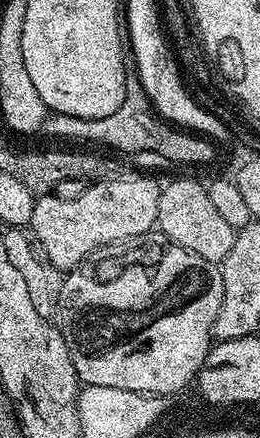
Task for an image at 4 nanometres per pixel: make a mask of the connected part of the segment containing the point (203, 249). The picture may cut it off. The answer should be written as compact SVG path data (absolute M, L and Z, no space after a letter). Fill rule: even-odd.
M173 180L162 187L157 228L168 243L177 244L191 254L199 254L199 258L215 265L227 258L235 235L235 229L227 226L227 221L215 211L208 187L197 180Z

